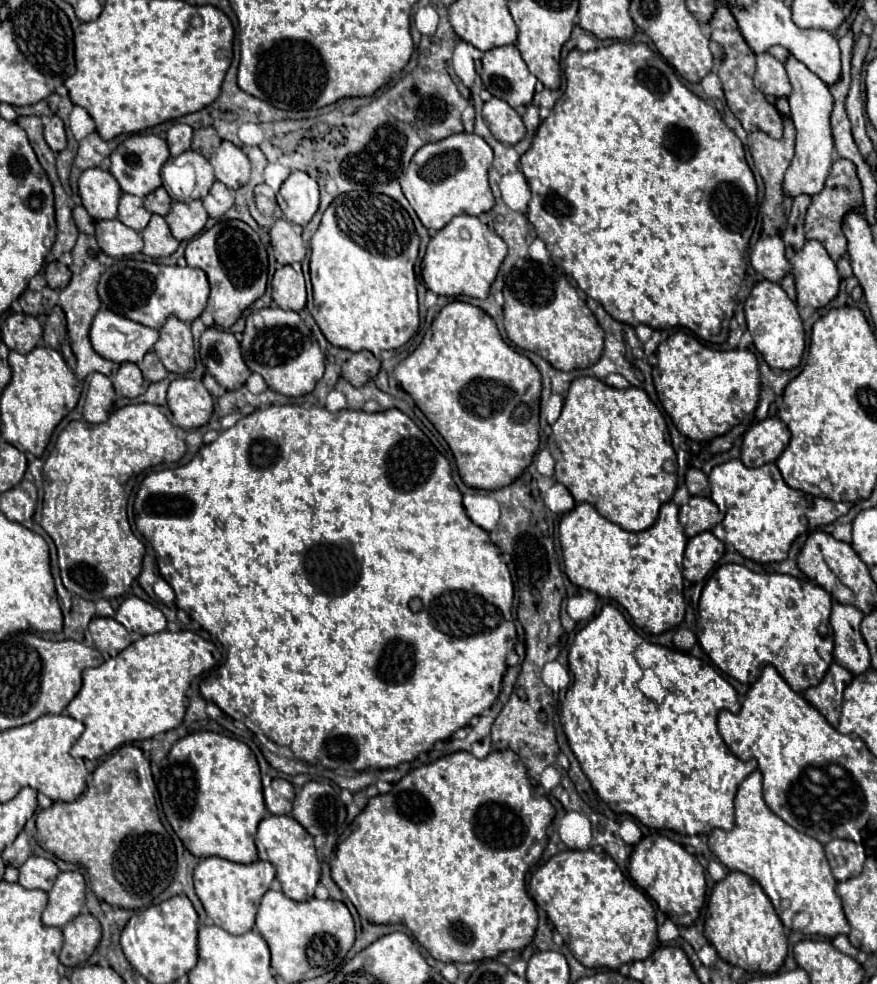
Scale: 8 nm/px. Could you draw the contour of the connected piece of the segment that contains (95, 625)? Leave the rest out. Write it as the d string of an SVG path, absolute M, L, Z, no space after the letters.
M94 616L84 636L84 643L98 648L104 656L120 654L132 642L132 634L114 618Z

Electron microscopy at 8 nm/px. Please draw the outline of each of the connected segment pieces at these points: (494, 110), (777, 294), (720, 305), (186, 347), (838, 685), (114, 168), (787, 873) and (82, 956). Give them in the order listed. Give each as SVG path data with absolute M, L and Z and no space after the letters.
M500 98L488 100L482 108L482 116L484 116L492 136L502 144L514 146L526 134L526 126L524 126L522 118L518 116L518 112Z
M770 280L758 282L752 288L752 292L744 304L744 312L746 312L748 332L752 334L754 346L764 356L766 364L772 370L796 368L800 364L804 348L806 348L804 326L802 326L796 304L786 296L786 292L780 288L780 284L770 282Z
M614 42L610 46L600 46L592 52L572 50L566 56L566 90L556 100L550 116L541 121L530 150L520 158L520 170L524 172L532 200L528 204L528 220L536 228L536 236L546 244L552 260L560 264L570 278L576 280L578 288L590 298L604 306L604 310L618 322L638 326L646 324L650 328L674 328L682 326L692 330L698 338L710 344L722 344L728 338L728 324L734 316L736 294L746 274L746 248L756 224L756 180L746 162L744 146L740 138L724 124L722 116L706 100L690 92L674 72L674 68L648 44L626 44Z
M170 316L160 328L160 340L154 344L154 352L168 372L190 372L194 370L194 342L190 324Z
M834 662L834 672L826 672L818 686L804 692L804 698L836 728L842 712L842 692L846 688L846 668Z
M132 134L110 154L110 160L112 160L110 172L126 194L144 198L146 194L150 194L152 190L156 190L162 184L160 168L168 158L170 158L170 152L168 152L166 140L162 140L156 134Z
M754 770L738 788L736 794L736 822L730 832L712 830L708 836L710 850L728 870L738 870L754 878L766 896L772 900L782 924L792 926L792 916L808 912L812 922L802 930L804 934L820 934L834 938L836 934L848 934L850 924L844 916L842 902L836 896L836 878L830 872L830 864L824 854L824 846L786 824L776 816L762 798L762 774Z
M92 914L76 916L62 928L62 932L64 948L60 952L60 962L64 966L78 966L86 962L102 938L102 926Z

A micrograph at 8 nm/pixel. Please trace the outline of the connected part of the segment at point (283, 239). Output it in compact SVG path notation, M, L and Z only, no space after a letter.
M278 220L272 230L270 230L270 245L274 250L274 258L280 264L294 264L302 262L306 256L304 242L300 234L294 232L292 222L288 220Z

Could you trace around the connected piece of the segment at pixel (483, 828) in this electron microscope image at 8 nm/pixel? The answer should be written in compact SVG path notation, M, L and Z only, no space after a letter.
M454 752L446 758L440 758L432 764L420 766L412 772L408 772L398 784L392 786L388 794L378 794L370 798L366 808L356 816L356 820L350 824L350 834L344 838L336 848L336 858L332 862L332 878L340 886L340 890L352 900L356 906L361 920L374 922L374 924L396 924L402 922L408 926L408 930L414 934L414 938L430 952L432 958L440 962L476 962L484 958L496 958L498 954L506 950L522 950L526 948L538 925L538 912L534 900L526 892L526 874L528 870L540 860L548 834L546 828L554 818L554 806L548 802L546 796L538 796L534 788L530 786L526 768L522 762L516 760L516 754L506 752L490 752L488 758L478 760L470 752Z

